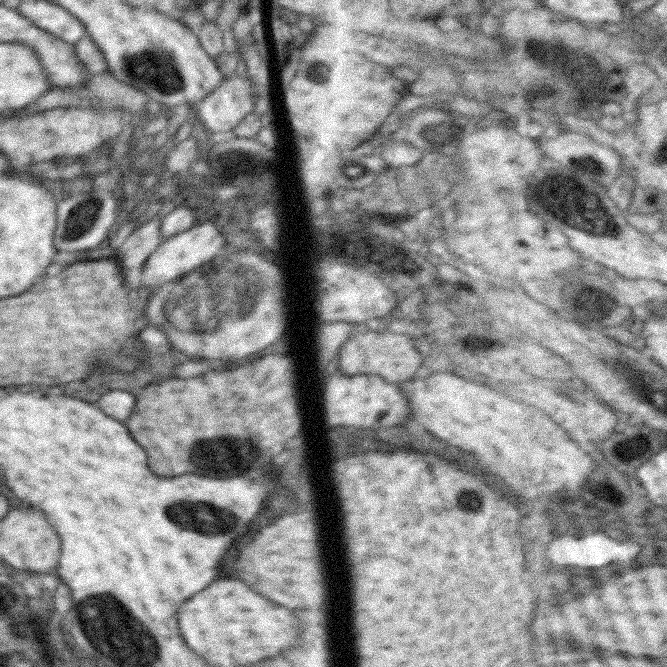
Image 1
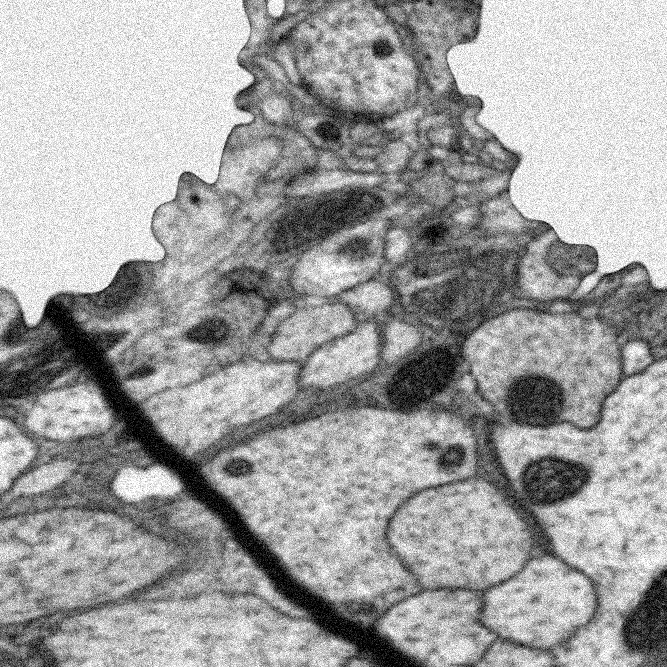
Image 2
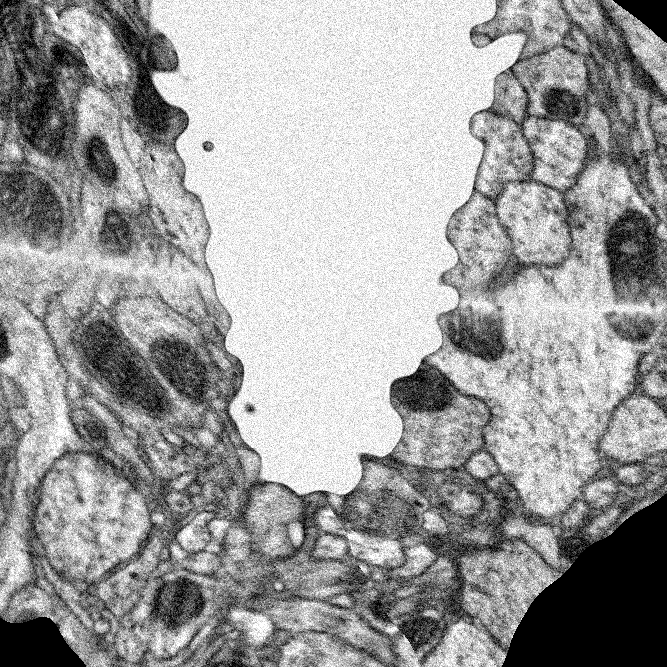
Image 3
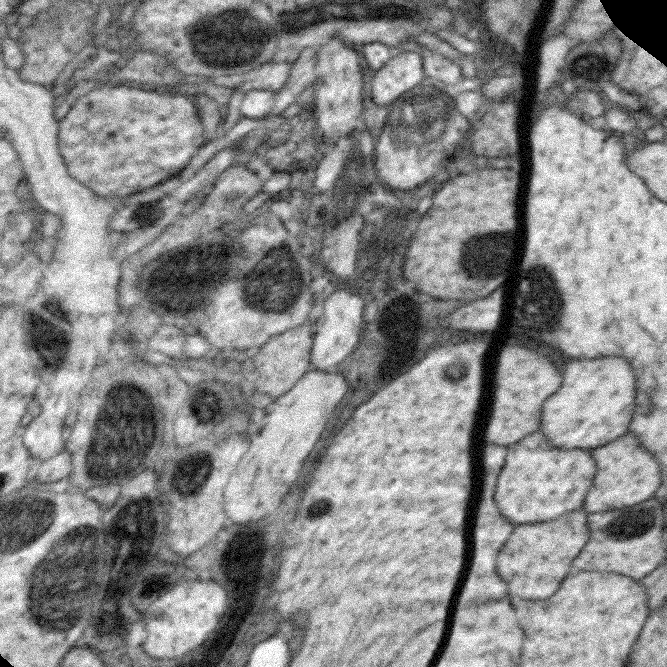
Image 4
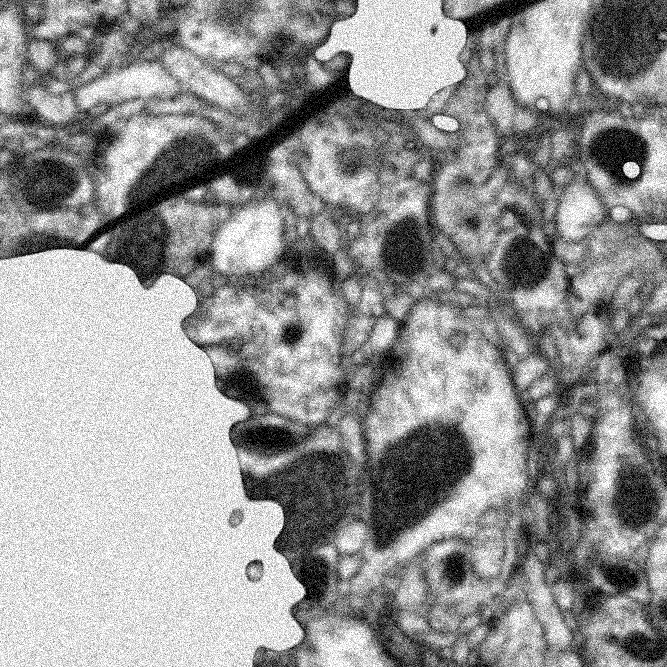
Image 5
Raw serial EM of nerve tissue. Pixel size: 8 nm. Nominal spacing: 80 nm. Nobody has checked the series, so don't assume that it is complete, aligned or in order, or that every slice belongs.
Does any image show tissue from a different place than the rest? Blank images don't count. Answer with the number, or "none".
5

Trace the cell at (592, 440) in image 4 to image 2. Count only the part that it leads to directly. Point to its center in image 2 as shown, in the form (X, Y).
(545, 606)

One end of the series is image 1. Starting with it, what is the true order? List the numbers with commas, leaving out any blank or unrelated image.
1, 2, 3, 4

